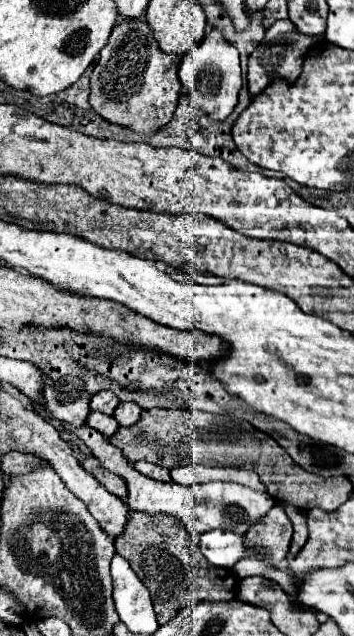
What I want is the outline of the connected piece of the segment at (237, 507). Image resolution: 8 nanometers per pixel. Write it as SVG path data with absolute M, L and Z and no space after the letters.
M85 425L81 429L75 429L75 427L67 427L67 429L85 441L85 445L93 451L93 455L101 461L101 465L105 469L113 471L115 475L121 475L127 481L127 489L129 489L129 503L127 505L131 509L147 511L147 513L175 515L185 523L185 527L193 535L203 535L203 533L213 531L213 529L225 529L225 531L233 531L235 535L245 535L247 529L257 519L261 519L261 515L267 515L269 509L275 505L275 499L269 493L253 491L249 487L237 485L237 483L221 483L221 481L203 483L203 485L179 485L173 481L157 483L155 479L141 475L125 459L125 455L121 455L119 447L113 447L99 431L93 431L89 425Z

